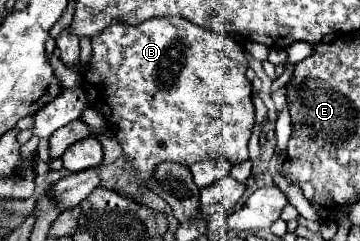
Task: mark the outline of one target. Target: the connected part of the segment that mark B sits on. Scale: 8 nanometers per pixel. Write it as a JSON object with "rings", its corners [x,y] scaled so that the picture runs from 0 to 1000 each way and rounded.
{"rings":[[[417,75],[378,108],[322,91],[317,108],[300,108],[300,124],[289,124],[283,141],[267,141],[256,158],[256,232],[244,257],[244,290],[228,307],[222,365],[239,390],[244,440],[294,490],[294,506],[311,539],[311,564],[339,606],[339,639],[344,639],[350,672],[361,672],[361,689],[367,689],[367,755],[394,780],[411,780],[411,755],[422,747],[422,714],[428,714],[433,680],[444,680],[444,672],[489,672],[489,680],[528,697],[539,672],[561,672],[572,656],[589,656],[589,664],[622,656],[639,680],[667,680],[667,672],[689,664],[689,581],[694,581],[694,556],[700,556],[700,531],[711,506],[711,473],[706,473],[706,432],[700,432],[700,349],[678,315],[683,282],[689,282],[689,249],[678,232],[678,199],[661,174],[650,174],[639,149],[622,149],[611,133],[539,108],[533,91],[522,91],[511,75]]]}

